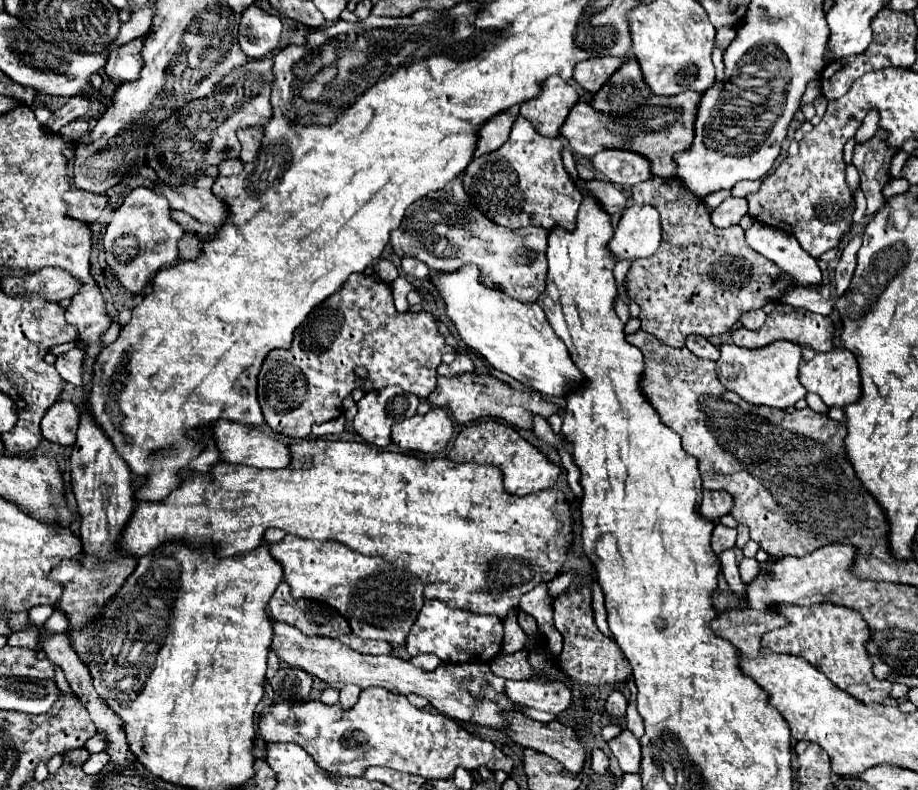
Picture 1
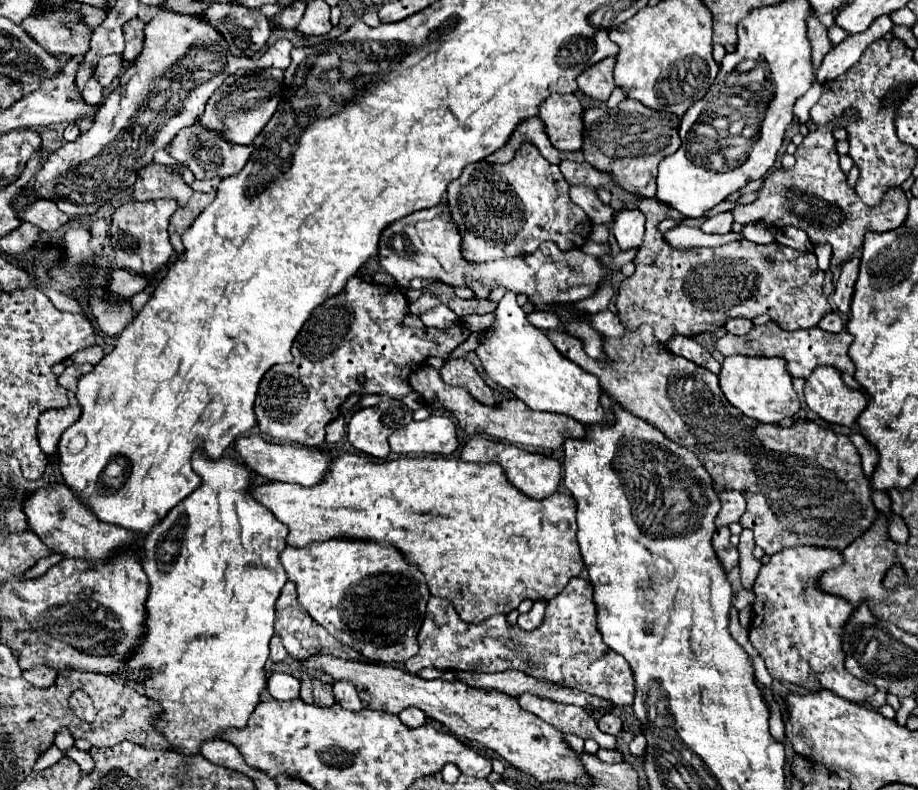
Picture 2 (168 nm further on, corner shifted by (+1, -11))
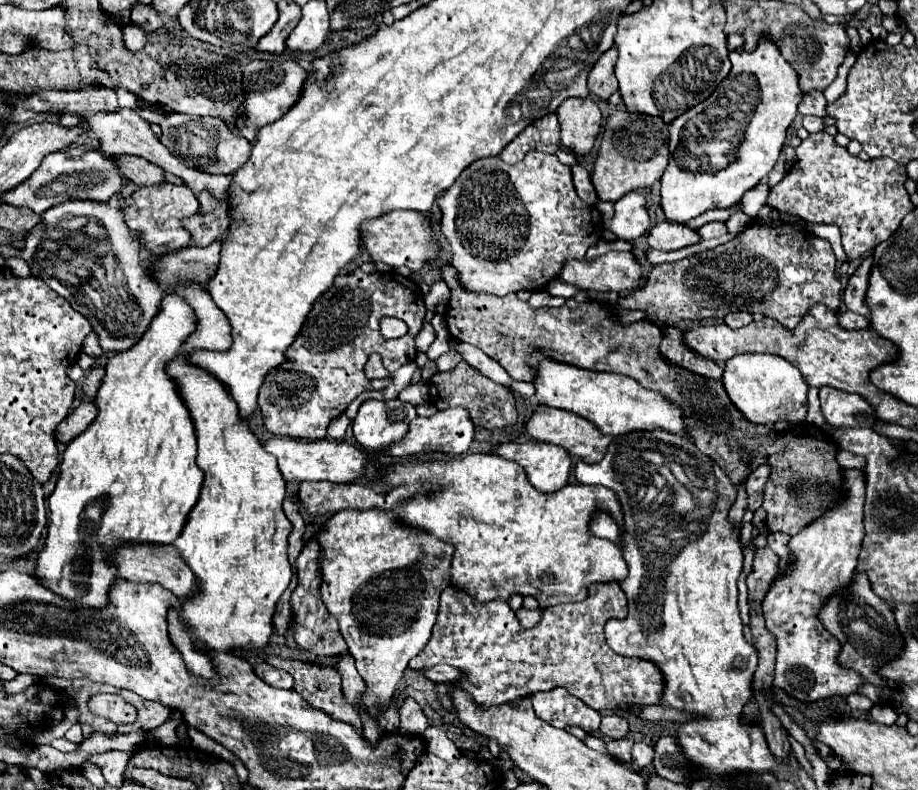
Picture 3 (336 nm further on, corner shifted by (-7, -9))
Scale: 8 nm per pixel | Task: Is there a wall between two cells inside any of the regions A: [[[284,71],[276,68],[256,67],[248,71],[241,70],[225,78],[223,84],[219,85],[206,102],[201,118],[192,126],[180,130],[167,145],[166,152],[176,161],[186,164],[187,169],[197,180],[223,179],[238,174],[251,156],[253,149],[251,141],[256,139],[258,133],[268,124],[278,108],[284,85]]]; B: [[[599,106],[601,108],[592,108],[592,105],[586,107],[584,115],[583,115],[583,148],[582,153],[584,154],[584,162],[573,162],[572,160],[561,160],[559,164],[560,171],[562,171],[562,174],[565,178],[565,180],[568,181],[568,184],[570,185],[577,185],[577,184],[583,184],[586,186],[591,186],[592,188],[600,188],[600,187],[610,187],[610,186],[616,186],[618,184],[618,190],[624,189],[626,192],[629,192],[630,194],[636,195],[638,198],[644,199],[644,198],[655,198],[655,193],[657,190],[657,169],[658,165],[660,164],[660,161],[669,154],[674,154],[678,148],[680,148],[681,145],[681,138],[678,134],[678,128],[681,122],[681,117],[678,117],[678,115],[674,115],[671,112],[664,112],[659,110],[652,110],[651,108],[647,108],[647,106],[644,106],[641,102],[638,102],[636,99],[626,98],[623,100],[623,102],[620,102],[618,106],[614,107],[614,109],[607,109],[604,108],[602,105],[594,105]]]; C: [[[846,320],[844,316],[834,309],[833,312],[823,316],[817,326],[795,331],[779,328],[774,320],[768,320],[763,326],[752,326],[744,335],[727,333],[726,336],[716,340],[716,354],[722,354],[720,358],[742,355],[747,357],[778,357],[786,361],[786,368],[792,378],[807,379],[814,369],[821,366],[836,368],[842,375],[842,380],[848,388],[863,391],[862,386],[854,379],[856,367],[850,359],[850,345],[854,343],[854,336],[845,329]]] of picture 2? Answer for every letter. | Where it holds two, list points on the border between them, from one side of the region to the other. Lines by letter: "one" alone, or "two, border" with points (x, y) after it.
A: two, border (196, 121), (207, 127), (215, 128), (233, 143), (250, 145)
B: two, border (584, 161), (606, 173), (612, 180), (612, 185)
C: two, border (817, 326), (829, 332), (837, 332), (844, 329)

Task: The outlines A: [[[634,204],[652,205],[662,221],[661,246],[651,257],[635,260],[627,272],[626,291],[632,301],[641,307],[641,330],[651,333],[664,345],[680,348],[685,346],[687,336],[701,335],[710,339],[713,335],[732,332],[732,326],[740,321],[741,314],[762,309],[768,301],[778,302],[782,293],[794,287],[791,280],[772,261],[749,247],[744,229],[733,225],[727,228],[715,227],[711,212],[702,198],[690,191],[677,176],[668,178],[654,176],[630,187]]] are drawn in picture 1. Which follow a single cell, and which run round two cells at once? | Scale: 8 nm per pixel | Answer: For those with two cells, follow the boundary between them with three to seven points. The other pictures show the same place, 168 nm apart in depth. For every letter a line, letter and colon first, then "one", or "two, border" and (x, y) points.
A: one

